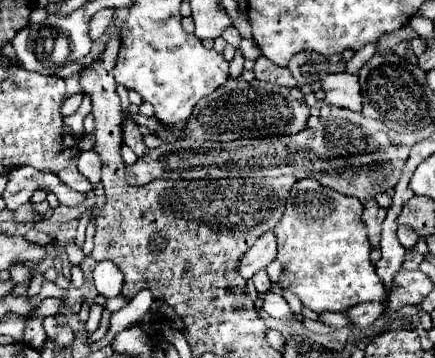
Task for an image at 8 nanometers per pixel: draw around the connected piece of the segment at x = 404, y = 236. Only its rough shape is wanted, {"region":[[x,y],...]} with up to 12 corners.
{"region":[[398,226],[398,240],[404,248],[412,248],[418,234],[408,226]]}

